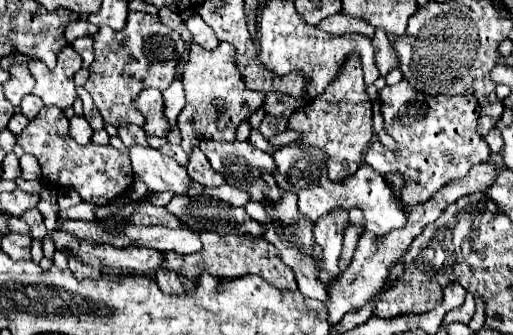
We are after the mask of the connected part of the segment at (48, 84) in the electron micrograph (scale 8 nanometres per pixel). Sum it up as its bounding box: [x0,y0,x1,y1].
[27,46,81,108]

